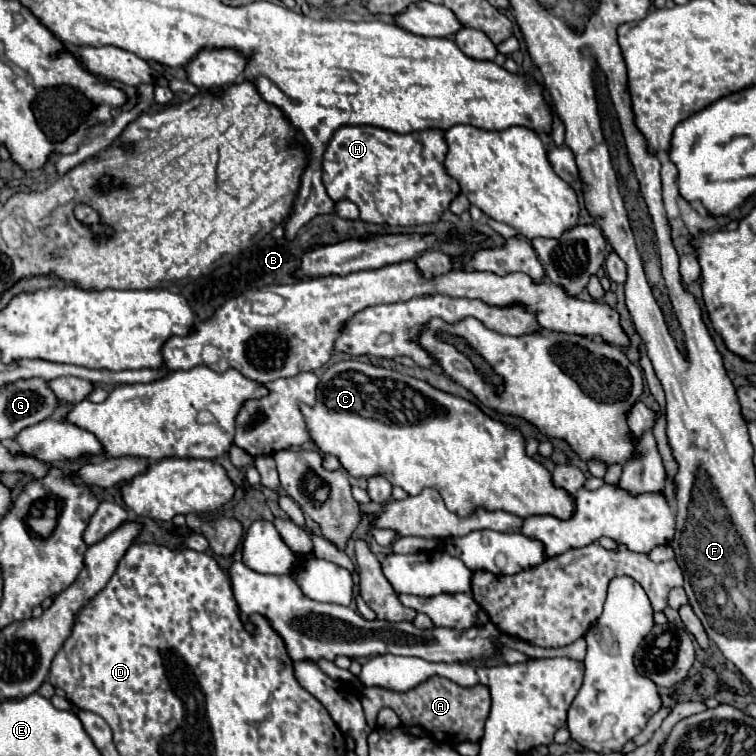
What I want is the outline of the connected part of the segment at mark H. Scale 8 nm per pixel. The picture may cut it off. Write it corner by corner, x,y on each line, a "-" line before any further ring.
342,126
324,150
322,182
334,202
354,202
364,222
388,226
434,224
460,194
458,182
446,172
446,152
448,144
438,128
398,134
376,126

